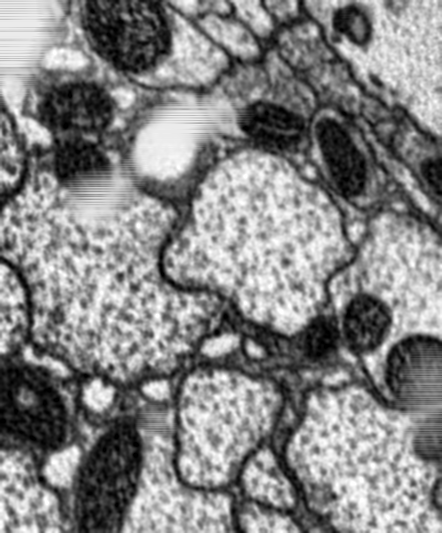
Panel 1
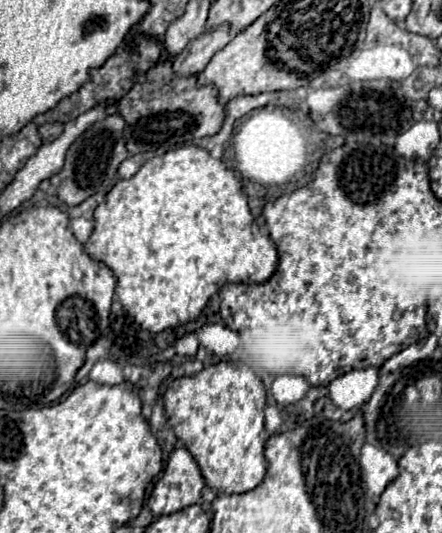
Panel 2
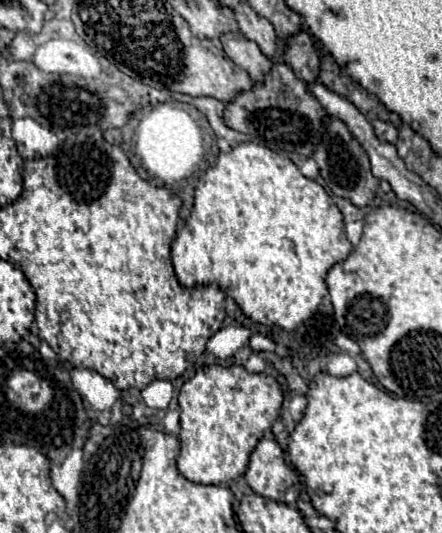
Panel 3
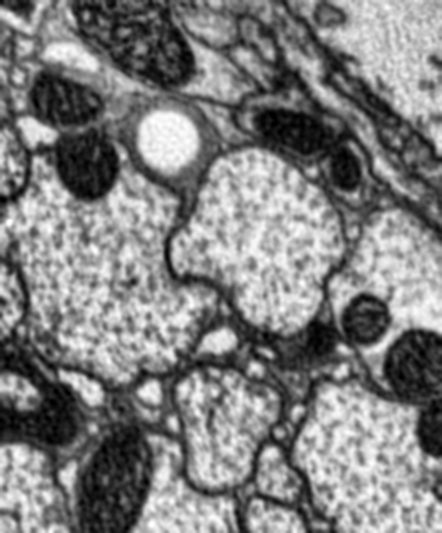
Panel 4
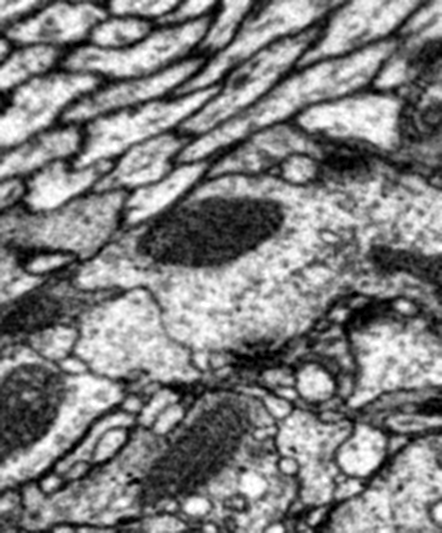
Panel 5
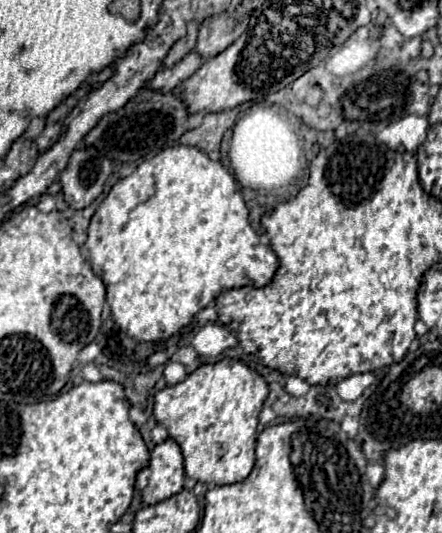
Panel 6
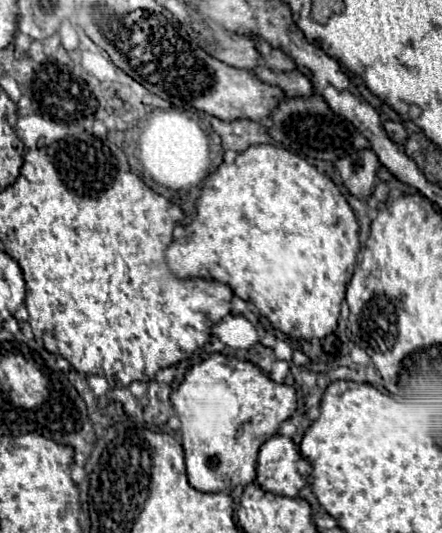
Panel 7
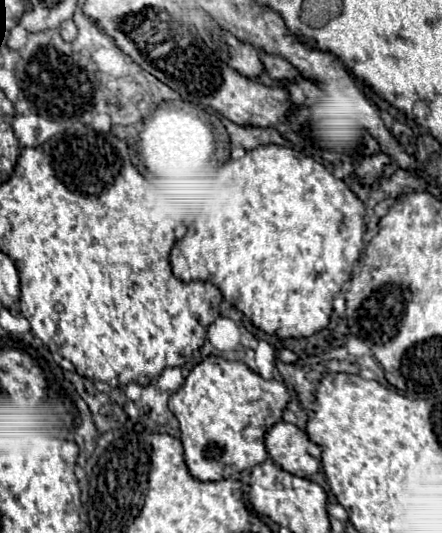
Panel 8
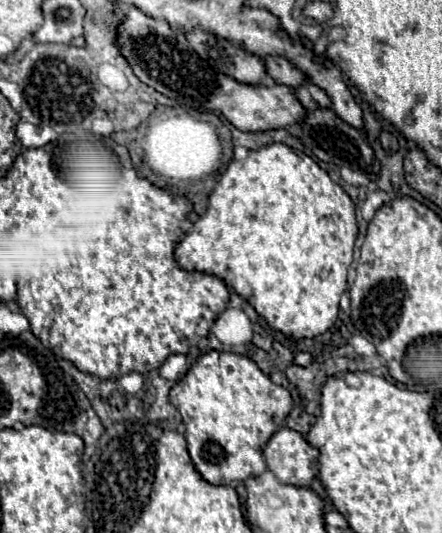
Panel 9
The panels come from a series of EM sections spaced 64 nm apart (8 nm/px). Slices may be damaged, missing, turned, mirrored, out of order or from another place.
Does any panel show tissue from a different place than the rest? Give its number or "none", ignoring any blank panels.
5

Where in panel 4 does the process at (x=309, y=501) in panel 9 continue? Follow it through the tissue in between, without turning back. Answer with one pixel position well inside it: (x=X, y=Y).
(x=282, y=531)

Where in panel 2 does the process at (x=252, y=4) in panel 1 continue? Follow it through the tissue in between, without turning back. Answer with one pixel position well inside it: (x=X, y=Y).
(x=191, y=24)

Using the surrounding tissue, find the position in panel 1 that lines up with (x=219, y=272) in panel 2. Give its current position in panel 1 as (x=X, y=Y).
(x=222, y=277)

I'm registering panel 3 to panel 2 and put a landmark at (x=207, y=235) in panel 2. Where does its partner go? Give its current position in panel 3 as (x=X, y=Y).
(x=234, y=234)

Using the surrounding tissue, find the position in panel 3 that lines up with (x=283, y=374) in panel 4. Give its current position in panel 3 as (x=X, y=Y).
(x=285, y=364)

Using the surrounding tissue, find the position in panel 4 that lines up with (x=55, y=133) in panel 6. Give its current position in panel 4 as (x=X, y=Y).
(x=385, y=136)

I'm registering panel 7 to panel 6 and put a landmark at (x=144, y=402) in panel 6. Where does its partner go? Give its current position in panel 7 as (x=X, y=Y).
(x=303, y=400)

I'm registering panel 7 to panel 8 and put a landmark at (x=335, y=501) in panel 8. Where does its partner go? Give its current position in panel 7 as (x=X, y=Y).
(x=327, y=511)

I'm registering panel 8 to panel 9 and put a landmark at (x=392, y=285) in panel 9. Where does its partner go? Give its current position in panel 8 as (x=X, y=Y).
(x=400, y=285)

